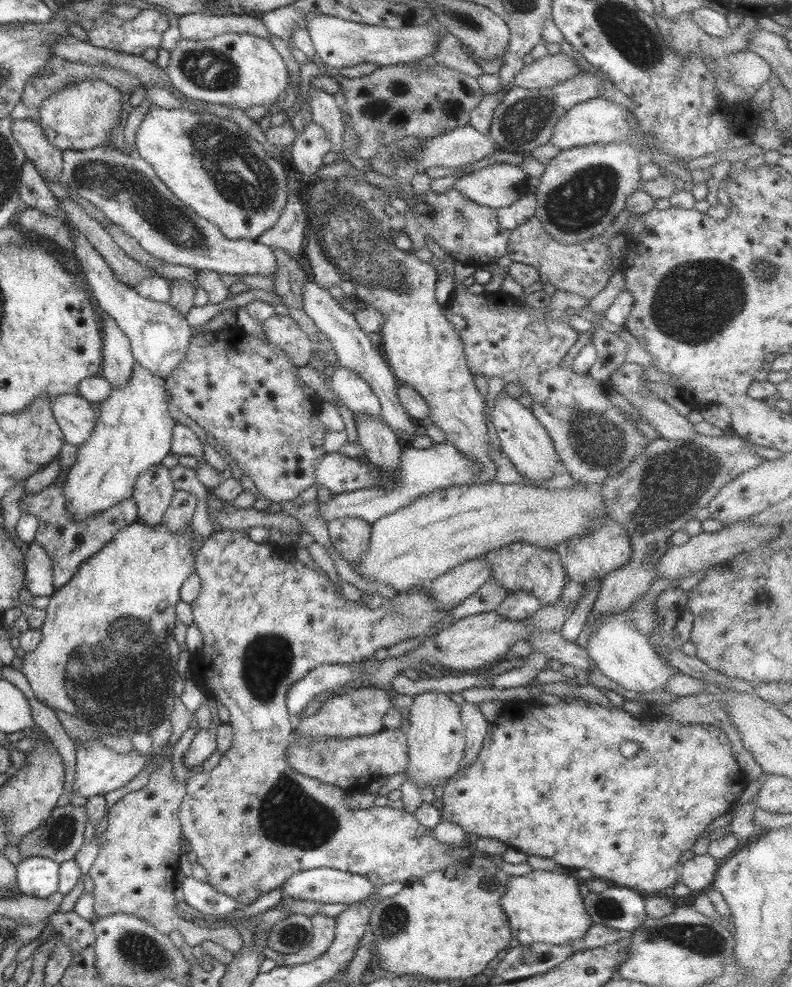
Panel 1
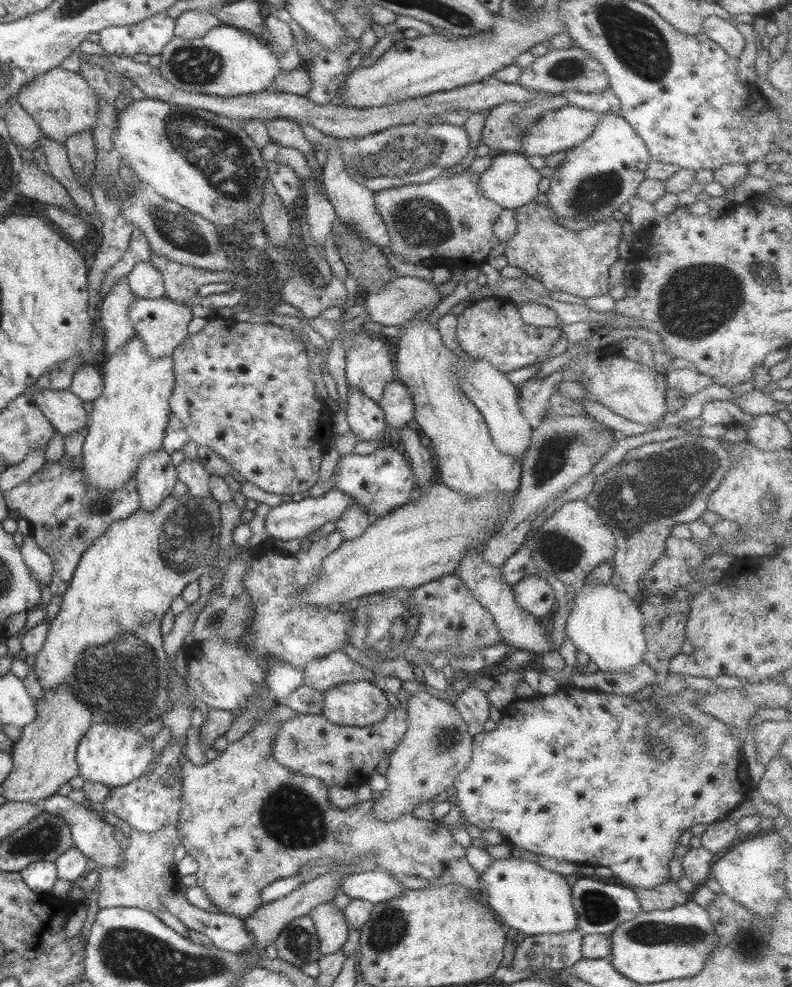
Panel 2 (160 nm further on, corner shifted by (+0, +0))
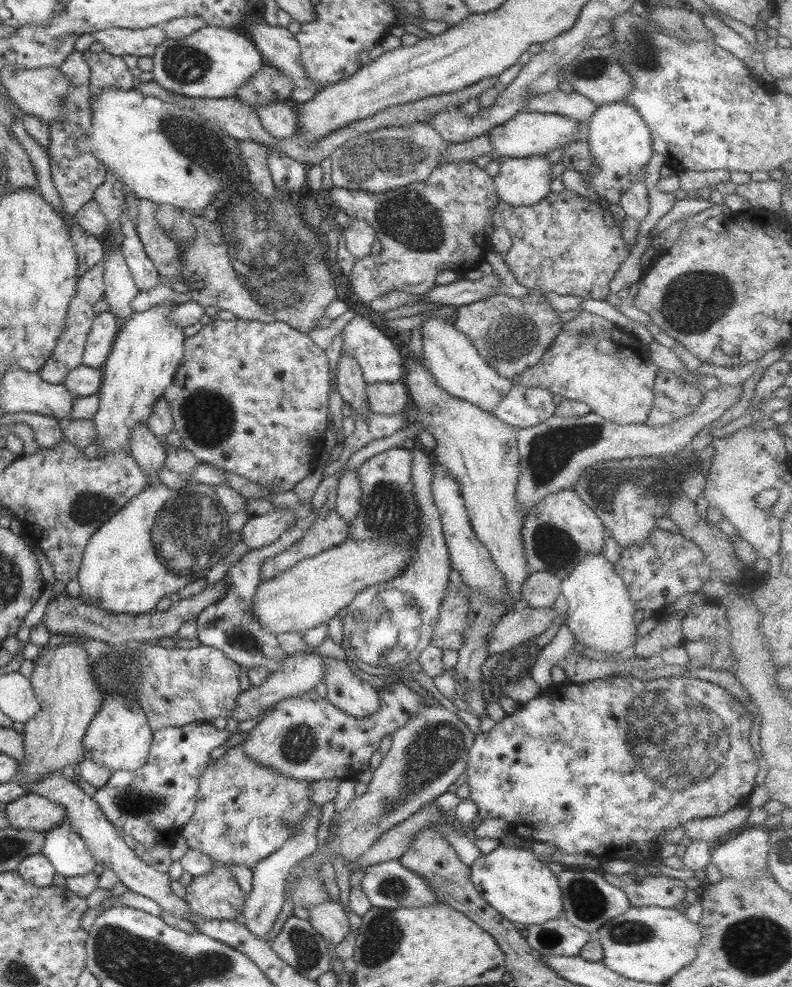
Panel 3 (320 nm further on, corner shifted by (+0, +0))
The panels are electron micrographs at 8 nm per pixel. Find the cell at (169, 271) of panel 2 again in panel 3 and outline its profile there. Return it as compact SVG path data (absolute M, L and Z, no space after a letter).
M138 199L138 218L136 218L136 232L139 239L142 241L148 258L152 260L153 265L157 268L159 276L162 279L181 280L179 274L181 273L181 262L179 262L179 248L177 242L160 226L156 220L156 213L158 213L159 205L154 201L146 199Z

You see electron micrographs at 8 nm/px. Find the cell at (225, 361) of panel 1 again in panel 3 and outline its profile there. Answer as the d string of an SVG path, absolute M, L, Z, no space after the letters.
M214 320L204 325L195 335L186 337L184 341L184 356L177 368L172 384L164 391L163 397L168 402L174 431L182 439L182 447L188 450L200 463L207 463L216 469L239 475L249 482L258 482L262 486L273 486L276 493L284 493L294 490L294 486L310 475L316 464L316 460L324 448L325 432L331 420L328 398L330 394L330 364L322 350L307 335L299 330L294 330L289 324L280 321L264 323L258 320Z

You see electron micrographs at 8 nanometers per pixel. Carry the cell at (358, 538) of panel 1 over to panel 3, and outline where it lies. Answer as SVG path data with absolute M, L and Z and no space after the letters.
M344 470L343 478L339 479L336 490L336 512L349 524L360 512L362 498L360 480L356 478L355 470Z

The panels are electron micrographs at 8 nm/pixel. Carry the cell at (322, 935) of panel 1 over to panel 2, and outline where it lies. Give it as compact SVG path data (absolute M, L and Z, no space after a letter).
M332 902L324 903L312 909L307 916L313 921L322 957L343 948L350 932L343 909L336 908Z

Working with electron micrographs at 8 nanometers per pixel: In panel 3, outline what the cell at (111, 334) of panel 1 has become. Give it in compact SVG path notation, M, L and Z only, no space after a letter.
M108 246L106 249L103 262L104 295L109 306L112 307L113 313L110 314L118 317L122 326L135 312L132 311L130 303L140 290L136 286L121 249L112 250L108 249Z

